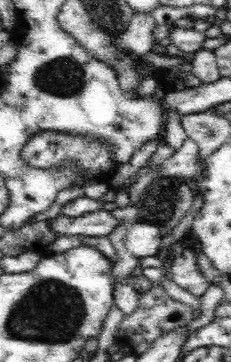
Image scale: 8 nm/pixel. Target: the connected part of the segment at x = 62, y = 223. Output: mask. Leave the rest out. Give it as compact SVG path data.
M110 207L75 218L58 215L56 218L49 218L45 222L48 222L50 230L59 237L75 235L108 236L118 224L117 220L110 214Z

